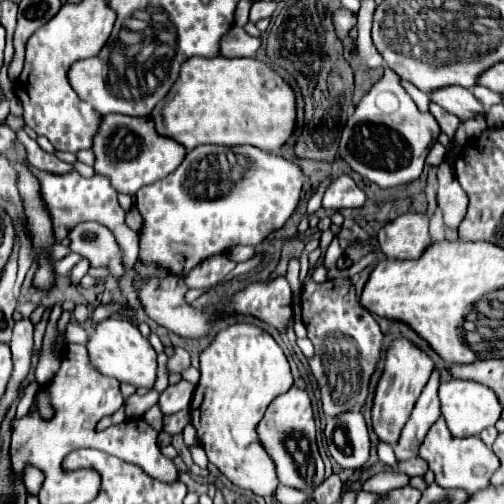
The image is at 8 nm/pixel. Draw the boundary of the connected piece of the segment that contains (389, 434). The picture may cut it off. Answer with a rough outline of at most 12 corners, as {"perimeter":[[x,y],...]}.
{"perimeter":[[409,338],[387,346],[373,430],[395,446],[433,370]]}

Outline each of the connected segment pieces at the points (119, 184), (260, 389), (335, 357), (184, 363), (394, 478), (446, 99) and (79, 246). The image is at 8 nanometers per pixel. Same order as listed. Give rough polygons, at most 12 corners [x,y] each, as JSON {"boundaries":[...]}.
{"boundaries":[[[109,114],[95,172],[117,192],[169,176],[187,148],[151,118]],[[255,324],[201,352],[197,438],[235,486],[279,480],[255,426],[289,390],[285,352]],[[351,280],[301,308],[325,414],[361,408],[383,332]],[[175,348],[169,358],[169,372],[183,372],[191,366],[191,354]],[[379,472],[371,476],[363,490],[387,494],[409,482],[399,472]],[[461,86],[431,94],[431,100],[469,120],[483,114],[483,104]],[[97,222],[73,228],[71,250],[91,266],[125,274],[121,250],[109,228]]]}

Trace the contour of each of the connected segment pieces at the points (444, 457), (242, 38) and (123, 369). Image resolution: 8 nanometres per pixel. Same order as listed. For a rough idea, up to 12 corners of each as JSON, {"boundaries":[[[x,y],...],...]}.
{"boundaries":[[[443,416],[419,456],[441,488],[489,486],[499,458],[479,436],[455,438]],[[233,26],[221,40],[227,58],[255,56],[261,38]],[[123,318],[95,326],[87,350],[101,374],[151,388],[157,354]]]}

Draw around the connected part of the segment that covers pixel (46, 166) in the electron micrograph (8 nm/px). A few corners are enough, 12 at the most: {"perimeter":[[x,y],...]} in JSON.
{"perimeter":[[23,130],[16,135],[29,152],[29,162],[49,174],[73,172],[57,156],[43,152]]}

